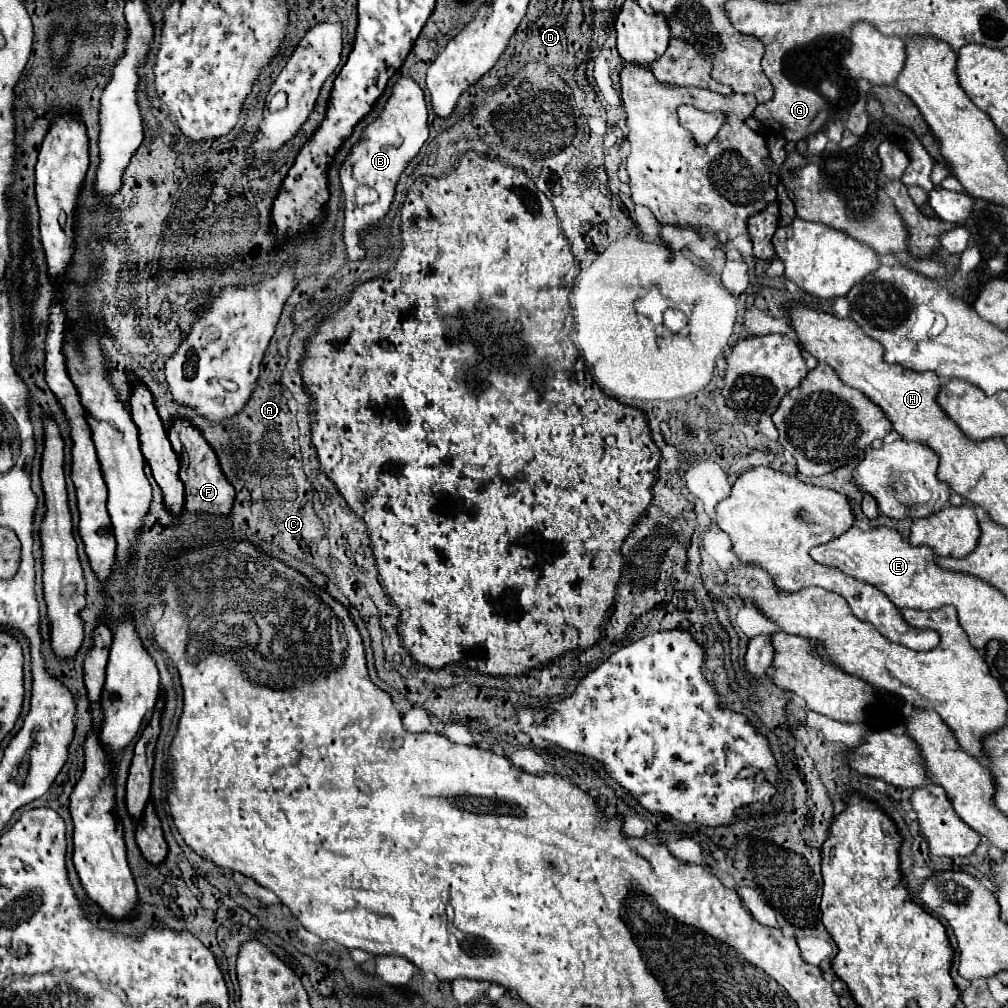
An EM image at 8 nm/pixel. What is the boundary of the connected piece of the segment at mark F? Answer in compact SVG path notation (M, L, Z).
M179 419L169 429L169 441L181 463L179 475L181 475L181 481L185 483L185 509L193 515L199 515L199 513L209 513L215 517L231 515L231 507L235 501L235 489L225 479L225 475L219 467L217 455L209 447L209 443L203 439L201 431L195 429L187 419Z

